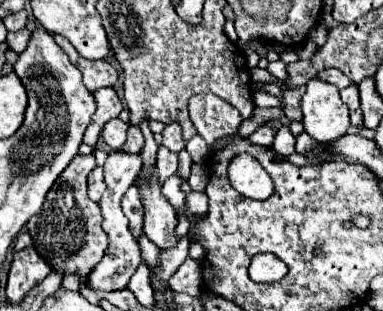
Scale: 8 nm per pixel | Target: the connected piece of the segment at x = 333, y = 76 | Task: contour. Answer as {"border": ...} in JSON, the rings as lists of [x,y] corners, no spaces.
{"border":[[[323,70],[323,72],[319,72],[319,76],[317,78],[321,78],[321,80],[325,80],[325,82],[331,82],[331,84],[335,84],[337,88],[347,88],[347,86],[351,86],[353,82],[343,74],[343,72],[339,72],[339,70]]]}

